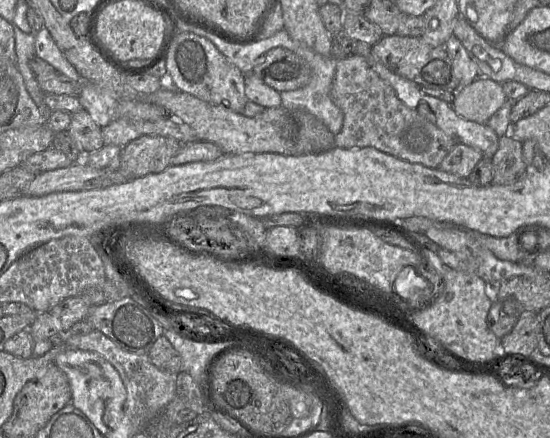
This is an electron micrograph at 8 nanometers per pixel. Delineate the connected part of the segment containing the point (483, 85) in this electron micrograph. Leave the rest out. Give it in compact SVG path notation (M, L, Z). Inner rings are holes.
M480 76L455 91L451 106L462 119L486 124L507 100L502 84Z

